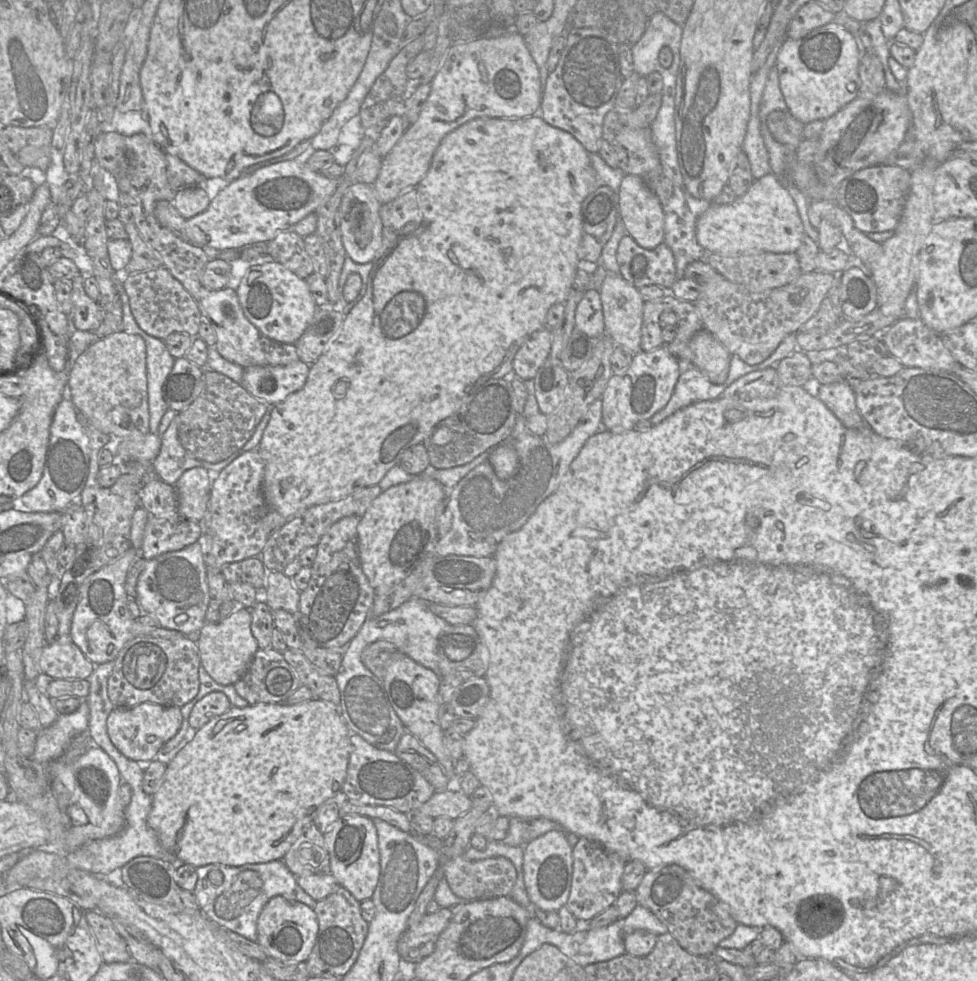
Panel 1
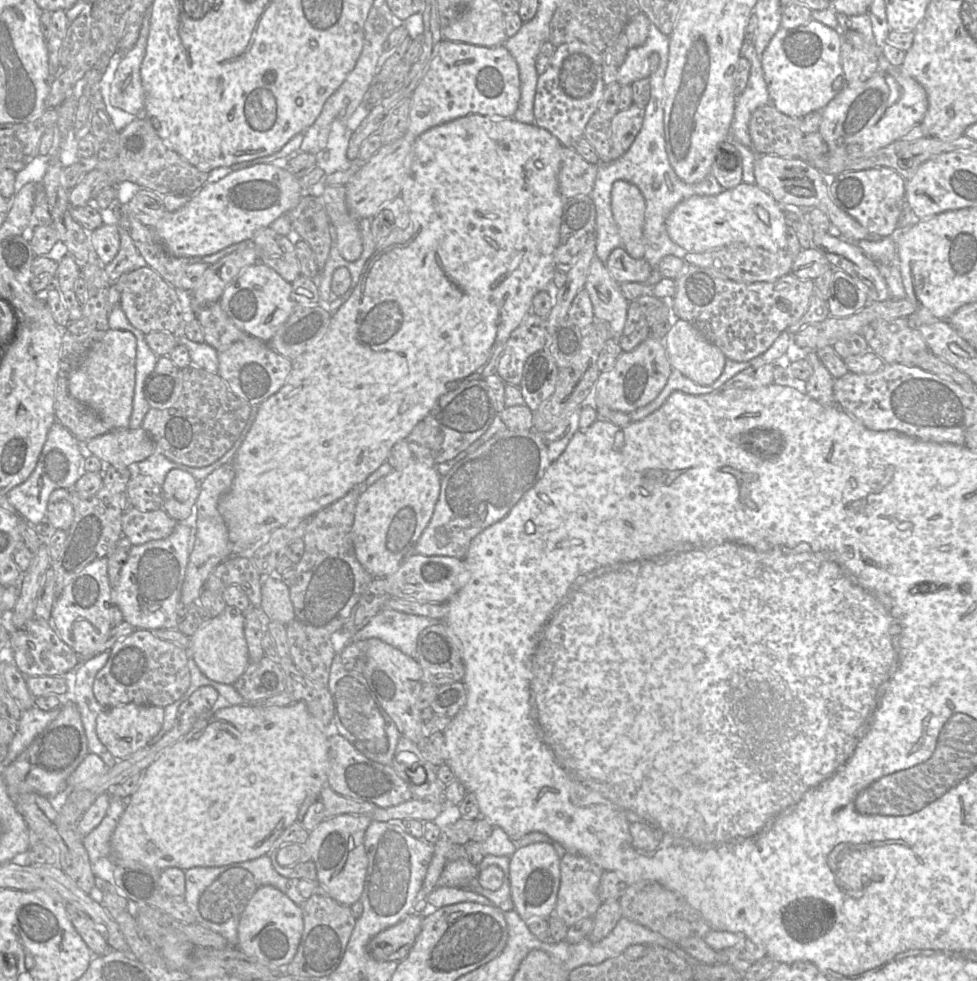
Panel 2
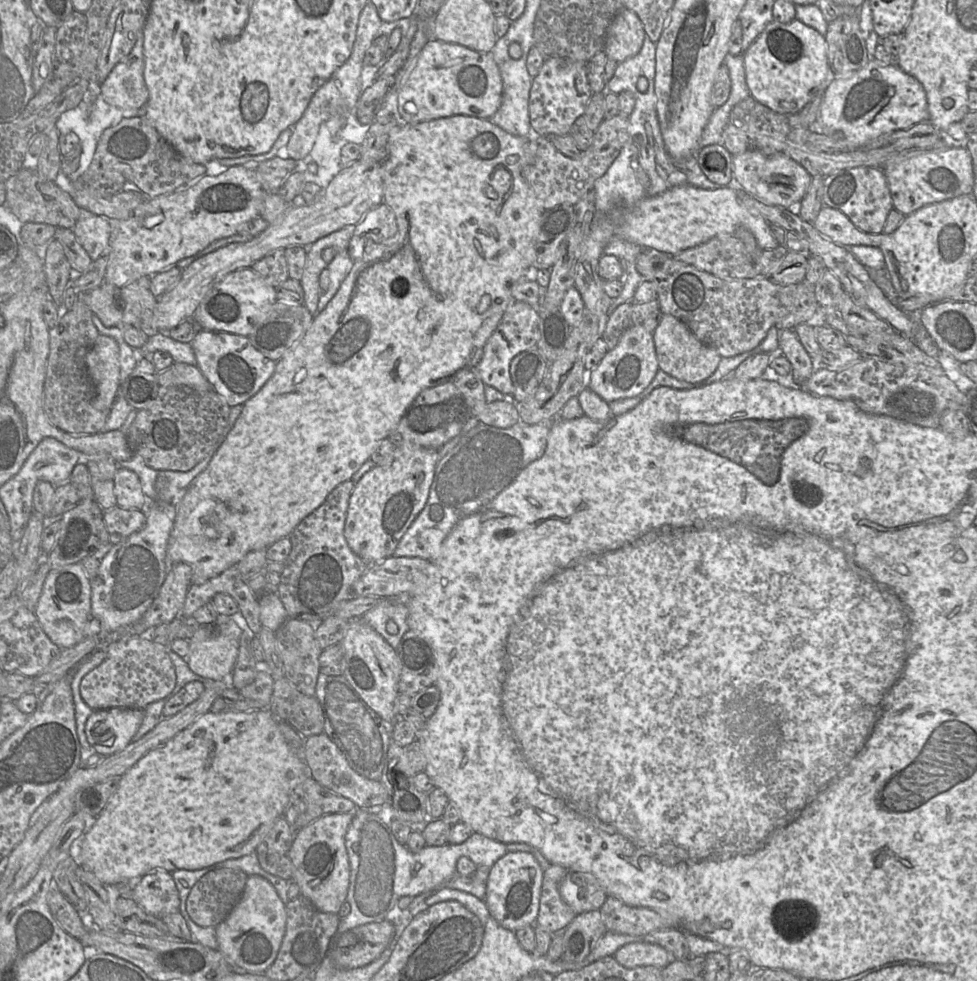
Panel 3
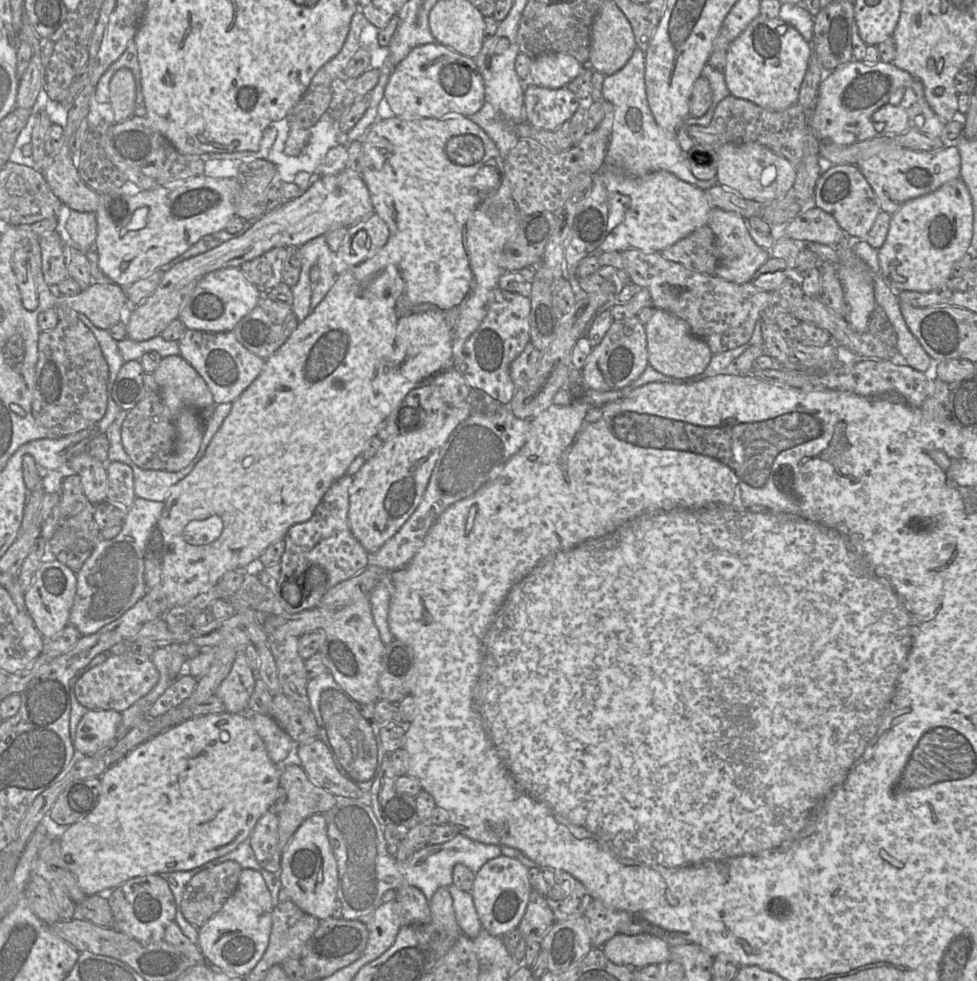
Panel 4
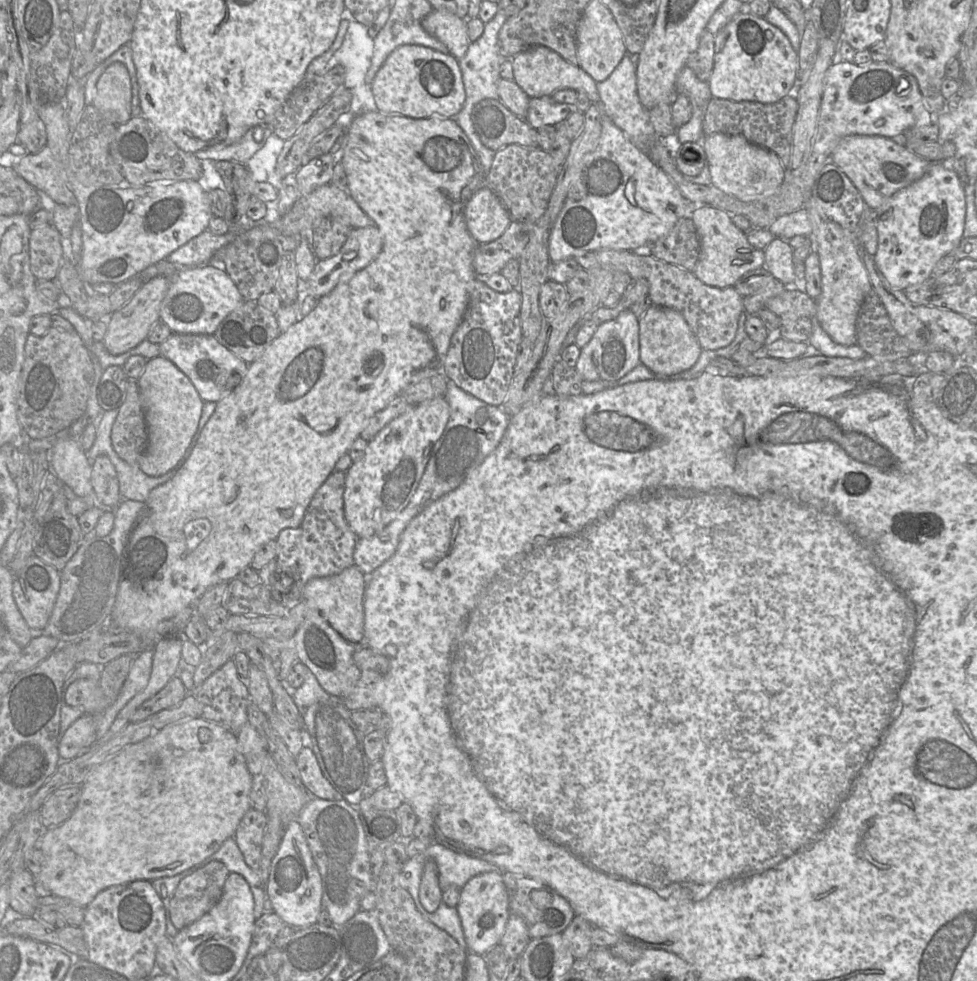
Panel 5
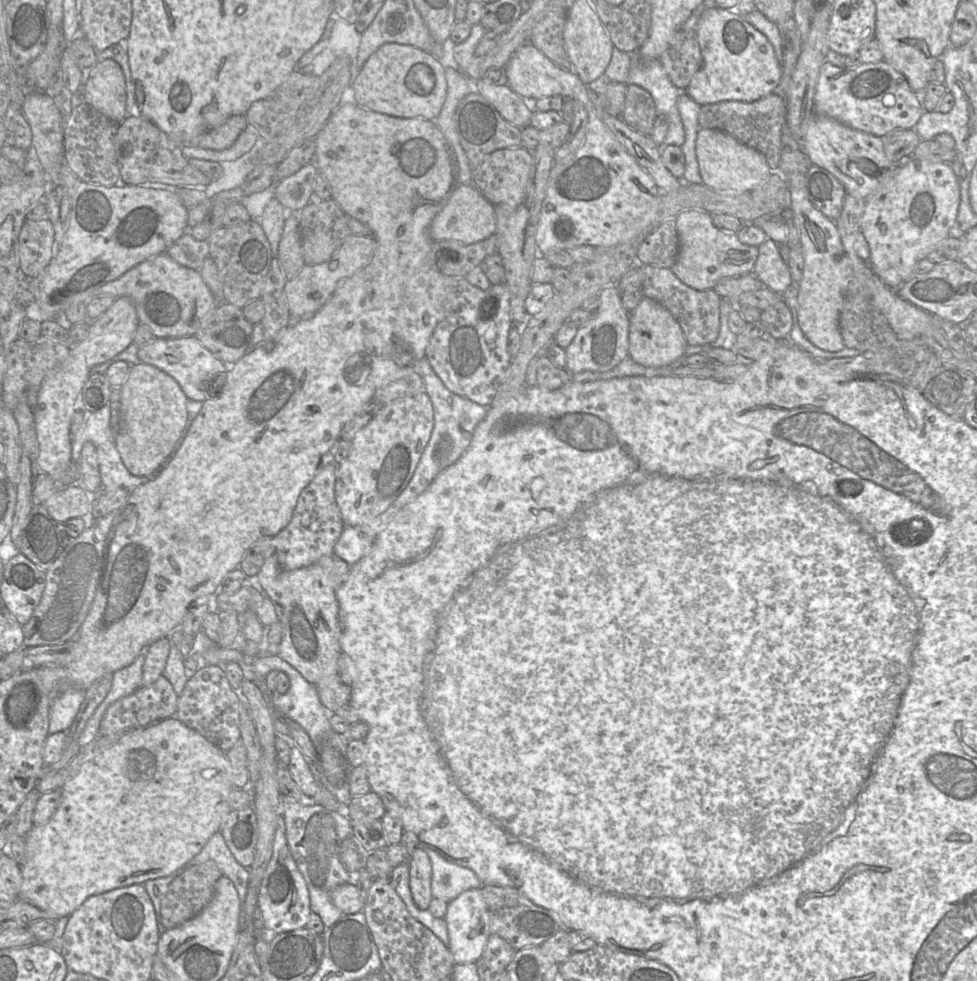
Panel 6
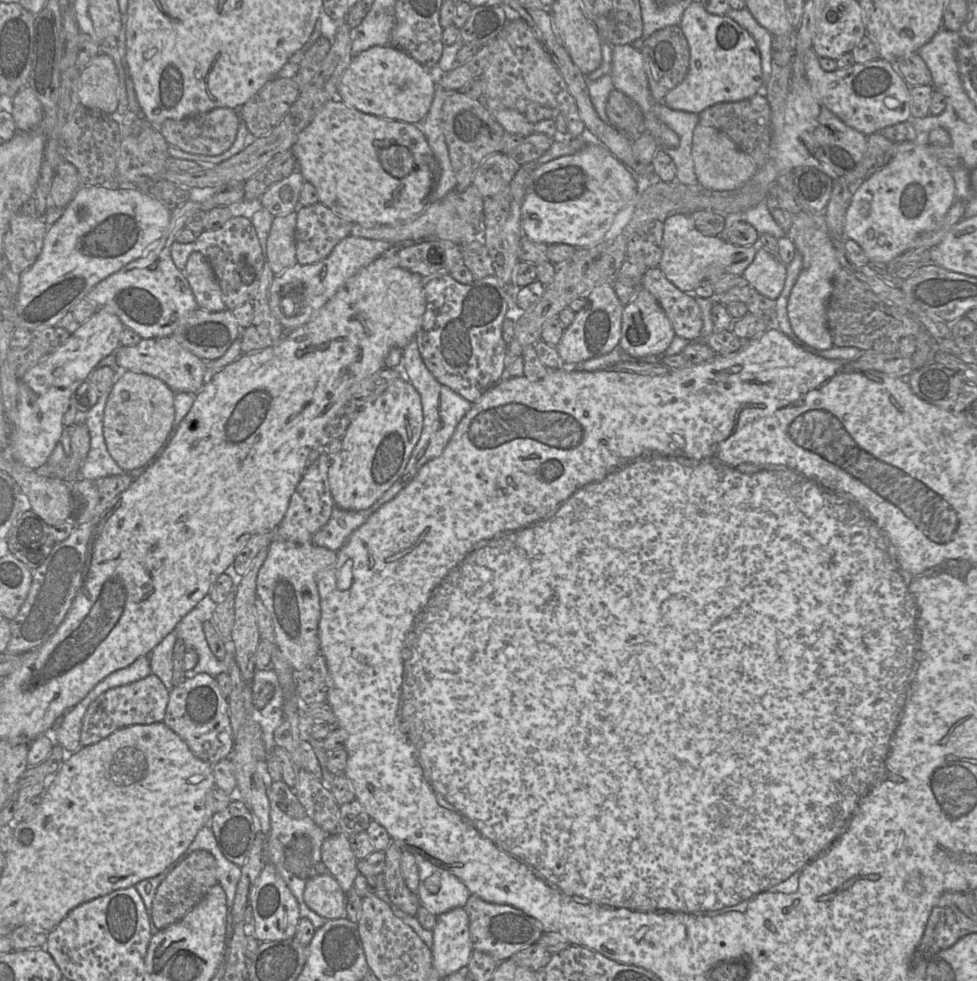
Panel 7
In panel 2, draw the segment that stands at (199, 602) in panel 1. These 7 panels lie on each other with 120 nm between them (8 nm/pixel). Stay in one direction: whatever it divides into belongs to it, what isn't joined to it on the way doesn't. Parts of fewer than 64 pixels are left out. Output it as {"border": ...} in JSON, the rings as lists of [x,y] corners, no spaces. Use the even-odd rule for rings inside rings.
{"border":[[[177,522],[167,538],[131,547],[120,571],[119,581],[111,593],[113,604],[121,611],[125,622],[136,629],[177,630],[179,618],[185,609],[181,602],[181,591],[195,538],[195,531]]]}

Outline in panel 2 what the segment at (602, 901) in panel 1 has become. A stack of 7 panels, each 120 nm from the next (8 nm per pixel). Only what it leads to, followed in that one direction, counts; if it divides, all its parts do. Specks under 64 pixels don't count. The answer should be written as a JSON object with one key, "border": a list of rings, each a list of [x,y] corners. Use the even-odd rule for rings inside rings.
{"border":[[[565,853],[560,861],[560,885],[552,915],[556,915],[568,927],[592,917],[603,904],[599,896],[599,884],[603,870],[589,859],[573,853]]]}

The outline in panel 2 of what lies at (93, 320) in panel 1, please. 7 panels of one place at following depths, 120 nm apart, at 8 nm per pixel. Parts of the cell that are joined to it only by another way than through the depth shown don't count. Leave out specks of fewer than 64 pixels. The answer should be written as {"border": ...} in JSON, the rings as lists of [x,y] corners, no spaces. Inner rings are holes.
{"border":[[[66,255],[58,262],[54,287],[60,292],[69,311],[70,321],[78,320],[82,314],[82,305],[75,293],[75,284],[81,269],[71,255]]]}

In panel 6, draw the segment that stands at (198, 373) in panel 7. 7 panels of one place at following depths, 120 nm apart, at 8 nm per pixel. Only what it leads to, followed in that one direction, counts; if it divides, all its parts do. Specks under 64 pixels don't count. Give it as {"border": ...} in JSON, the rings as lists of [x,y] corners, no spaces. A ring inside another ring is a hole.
{"border":[[[195,336],[155,338],[139,347],[138,359],[164,371],[180,385],[188,399],[204,402],[218,396],[226,381],[228,365],[205,348]]]}

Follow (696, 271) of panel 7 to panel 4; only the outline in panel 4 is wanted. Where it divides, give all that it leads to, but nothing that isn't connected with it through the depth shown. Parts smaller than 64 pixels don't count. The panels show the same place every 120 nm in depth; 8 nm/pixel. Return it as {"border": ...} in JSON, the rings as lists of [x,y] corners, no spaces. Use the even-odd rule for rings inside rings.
{"border":[[[712,208],[707,226],[715,235],[719,254],[719,264],[714,275],[733,283],[749,282],[755,272],[770,258],[769,251],[753,241],[745,219],[740,215],[723,209]]]}

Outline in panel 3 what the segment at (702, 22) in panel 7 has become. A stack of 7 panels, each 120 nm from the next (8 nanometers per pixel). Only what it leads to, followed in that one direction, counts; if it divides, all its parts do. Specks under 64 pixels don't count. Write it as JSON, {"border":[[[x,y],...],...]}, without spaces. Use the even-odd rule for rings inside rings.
{"border":[[[797,19],[789,23],[773,20],[742,55],[750,96],[779,114],[798,114],[815,97],[822,97],[826,88],[836,78],[828,63],[825,37]]]}

